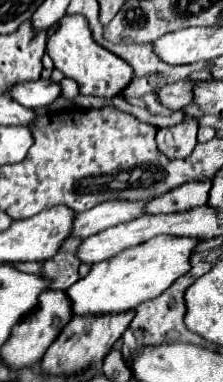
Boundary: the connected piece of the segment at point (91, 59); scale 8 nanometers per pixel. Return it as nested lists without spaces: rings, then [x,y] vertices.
[[[63,16],[59,22],[59,30],[47,40],[47,54],[53,60],[53,66],[63,72],[65,78],[71,78],[79,84],[79,94],[83,96],[99,96],[99,98],[115,98],[131,84],[133,68],[113,56],[99,44],[93,44],[87,20],[83,16]]]

